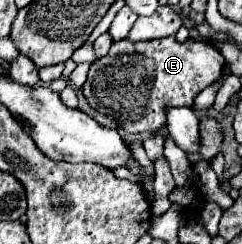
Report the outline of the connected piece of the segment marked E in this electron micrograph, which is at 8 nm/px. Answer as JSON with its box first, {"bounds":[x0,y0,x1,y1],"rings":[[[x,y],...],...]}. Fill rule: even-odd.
{"bounds":[82,36,224,134],"rings":[[[174,36],[156,38],[156,40],[148,40],[148,42],[120,40],[110,46],[110,54],[106,54],[104,58],[98,58],[90,66],[90,72],[82,86],[82,92],[94,110],[112,118],[128,134],[144,134],[144,132],[156,134],[156,132],[160,132],[162,126],[166,126],[164,108],[192,106],[196,94],[202,92],[212,82],[216,82],[216,78],[222,78],[222,76],[224,76],[224,58],[208,42],[198,42],[192,38],[186,42],[178,42]]]}

